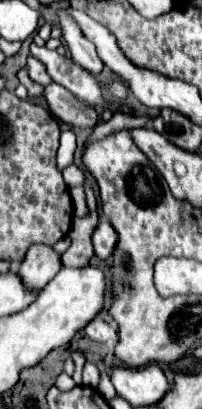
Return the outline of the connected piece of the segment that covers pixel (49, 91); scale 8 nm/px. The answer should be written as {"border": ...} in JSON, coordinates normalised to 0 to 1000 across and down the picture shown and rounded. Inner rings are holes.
{"border":[[[297,205],[228,210],[218,235],[238,244],[248,274],[366,313],[465,313],[495,298],[465,259],[386,244],[356,225],[307,215]]]}

